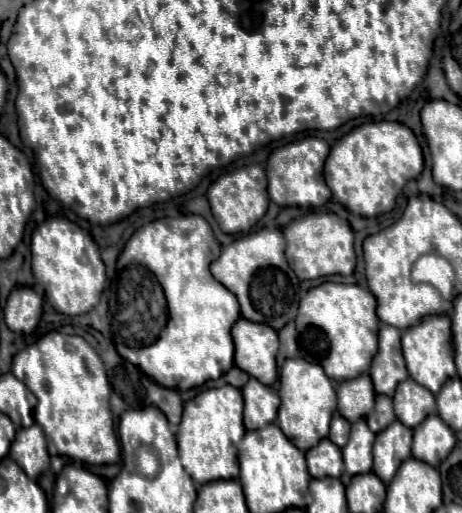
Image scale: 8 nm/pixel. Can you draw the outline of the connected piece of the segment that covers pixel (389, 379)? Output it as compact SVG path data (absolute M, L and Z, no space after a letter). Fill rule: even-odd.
M381 325L379 329L379 351L371 361L369 375L373 379L375 391L393 397L397 383L407 375L403 351L401 351L401 331L393 325Z

